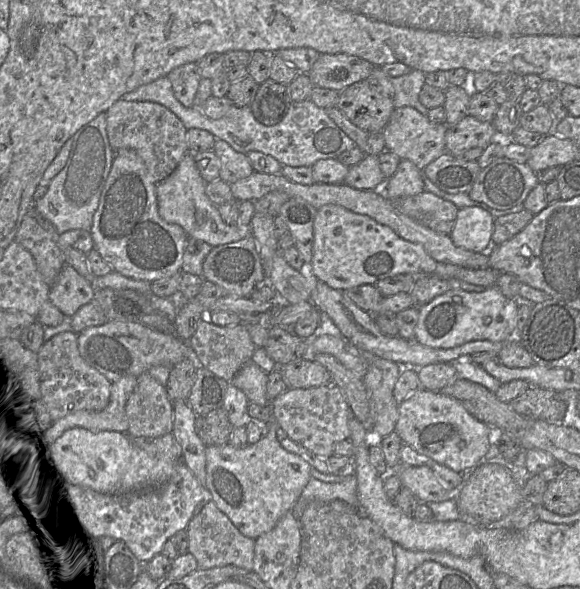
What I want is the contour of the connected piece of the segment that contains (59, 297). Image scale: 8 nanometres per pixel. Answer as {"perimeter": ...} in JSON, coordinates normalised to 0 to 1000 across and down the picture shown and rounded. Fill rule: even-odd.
{"perimeter":[[[112,447],[86,486],[84,509],[112,537],[122,538],[140,520],[160,508],[162,497],[157,480]]]}

